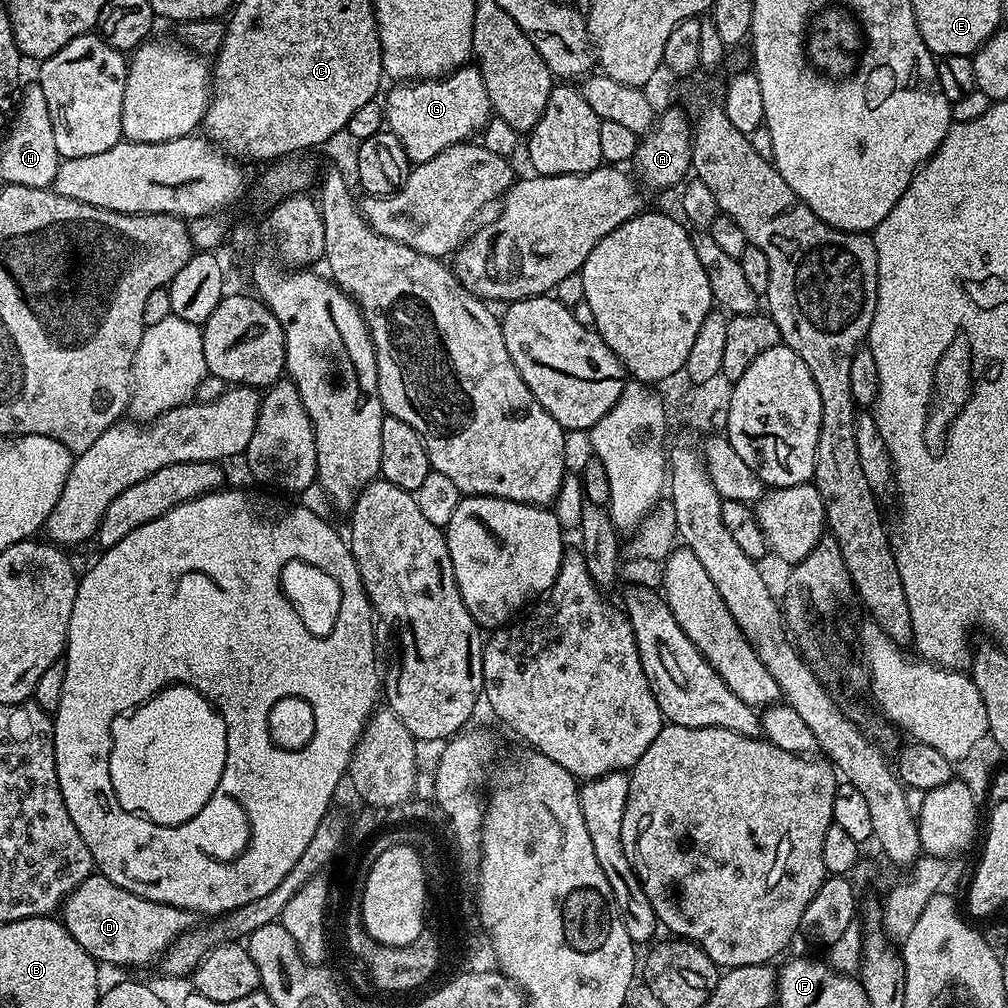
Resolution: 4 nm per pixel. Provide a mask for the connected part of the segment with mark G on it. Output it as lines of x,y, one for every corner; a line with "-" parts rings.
465,66
454,69
453,72
440,79
414,80
411,82
400,82
388,92
388,97
383,97
384,118
387,131
395,134
406,150
409,161
413,165
425,164
434,158
434,154
442,154
455,144
462,144
473,139
475,132
480,132
487,122
488,116
493,115
492,103
486,94
486,82
482,78
479,68

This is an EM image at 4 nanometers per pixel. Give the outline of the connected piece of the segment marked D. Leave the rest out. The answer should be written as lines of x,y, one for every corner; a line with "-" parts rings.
87,876
66,897
62,905
62,923
73,938
101,965
117,964
120,968
140,968
167,953
168,947
182,933
198,924
197,913
162,902
150,902
138,894
130,894
110,878

